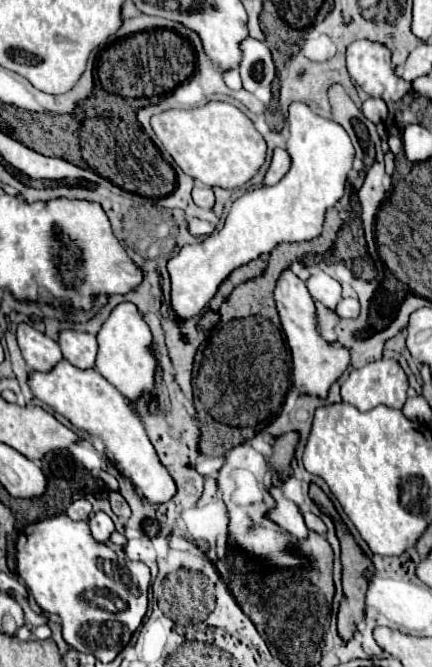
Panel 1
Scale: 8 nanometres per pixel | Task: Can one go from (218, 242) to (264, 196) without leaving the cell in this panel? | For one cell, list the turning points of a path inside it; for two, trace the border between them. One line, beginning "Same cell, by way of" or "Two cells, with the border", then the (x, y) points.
Same cell, by way of (239, 217)

